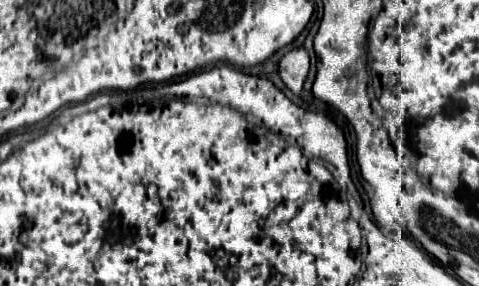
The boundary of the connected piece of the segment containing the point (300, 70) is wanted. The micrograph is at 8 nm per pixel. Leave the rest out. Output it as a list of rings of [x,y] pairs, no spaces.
[[[303,46],[287,52],[279,62],[279,76],[285,82],[285,86],[295,94],[301,92],[307,72],[309,72],[309,56]]]

